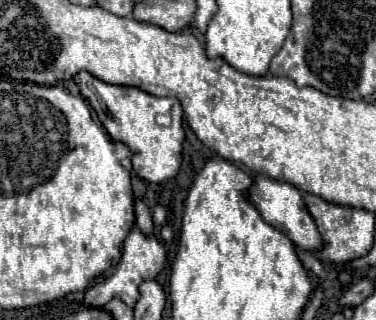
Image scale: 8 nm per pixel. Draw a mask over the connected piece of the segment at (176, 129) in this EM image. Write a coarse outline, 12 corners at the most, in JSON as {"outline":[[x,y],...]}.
{"outline":[[86,70],[80,94],[148,182],[178,174],[178,98],[108,84]]}

